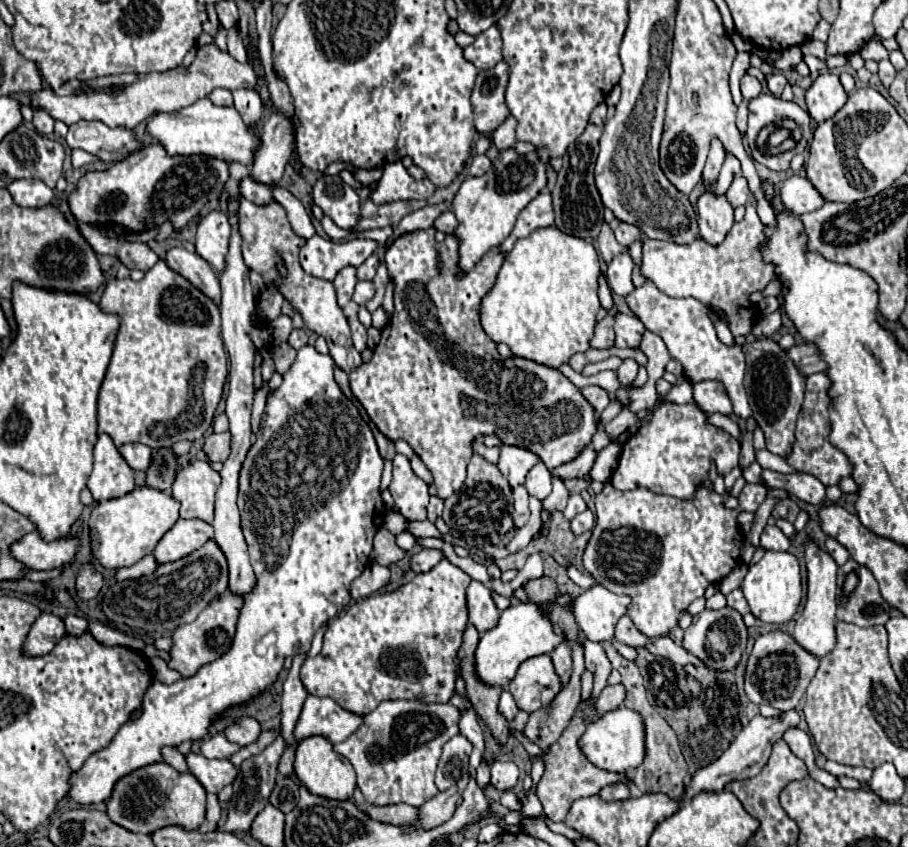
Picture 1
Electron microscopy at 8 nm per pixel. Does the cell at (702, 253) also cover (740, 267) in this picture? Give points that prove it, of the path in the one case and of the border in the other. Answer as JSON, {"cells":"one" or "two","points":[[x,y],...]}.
{"cells":"one","points":[[721,278]]}

